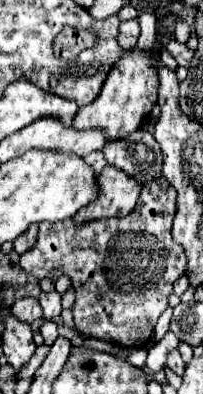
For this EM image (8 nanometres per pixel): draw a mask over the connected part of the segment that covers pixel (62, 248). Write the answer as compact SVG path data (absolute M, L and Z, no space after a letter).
M161 175L157 179L153 179L151 183L143 185L143 191L141 191L141 197L139 197L139 203L135 205L135 209L123 217L123 219L99 219L99 221L87 221L83 225L77 225L73 219L67 219L67 223L39 223L39 237L37 237L37 243L35 247L31 247L31 251L25 251L21 255L21 267L23 271L27 271L30 277L35 277L37 281L43 278L50 278L53 282L62 275L69 275L71 281L73 281L73 287L77 291L77 299L73 303L73 321L75 321L75 327L79 333L87 335L87 337L95 337L95 339L103 339L103 341L109 341L109 343L119 343L123 347L145 347L151 337L153 337L153 329L155 329L155 323L159 319L159 315L167 309L167 297L171 295L173 291L173 283L177 281L177 277L185 271L185 265L187 265L187 257L183 255L183 247L179 247L173 239L171 239L171 225L173 225L173 215L175 215L175 189L167 183L167 179Z

